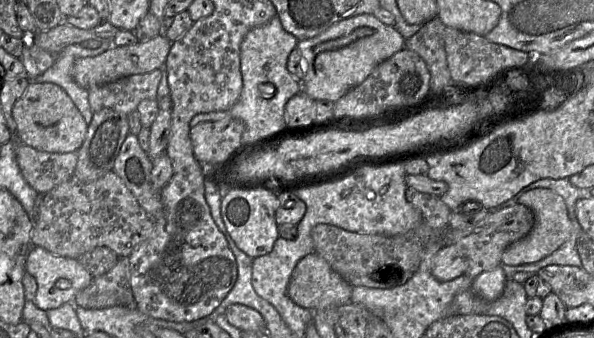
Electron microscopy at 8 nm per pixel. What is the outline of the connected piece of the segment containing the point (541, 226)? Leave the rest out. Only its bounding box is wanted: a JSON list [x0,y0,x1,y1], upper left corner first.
[501,188,572,266]

